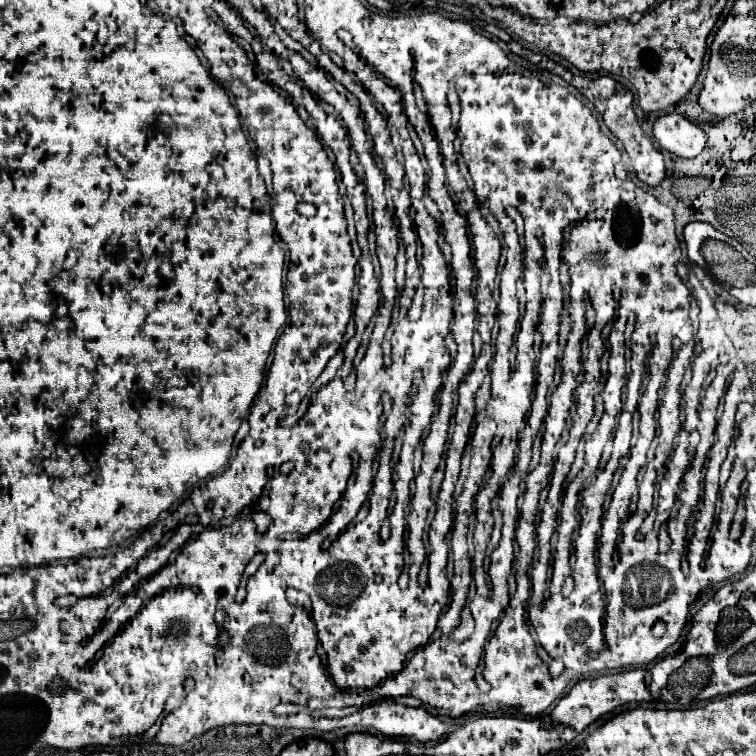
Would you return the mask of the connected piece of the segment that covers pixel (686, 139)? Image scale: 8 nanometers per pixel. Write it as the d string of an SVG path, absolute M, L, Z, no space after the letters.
M665 114L657 118L653 136L661 148L681 158L695 158L707 146L707 134L681 114Z

